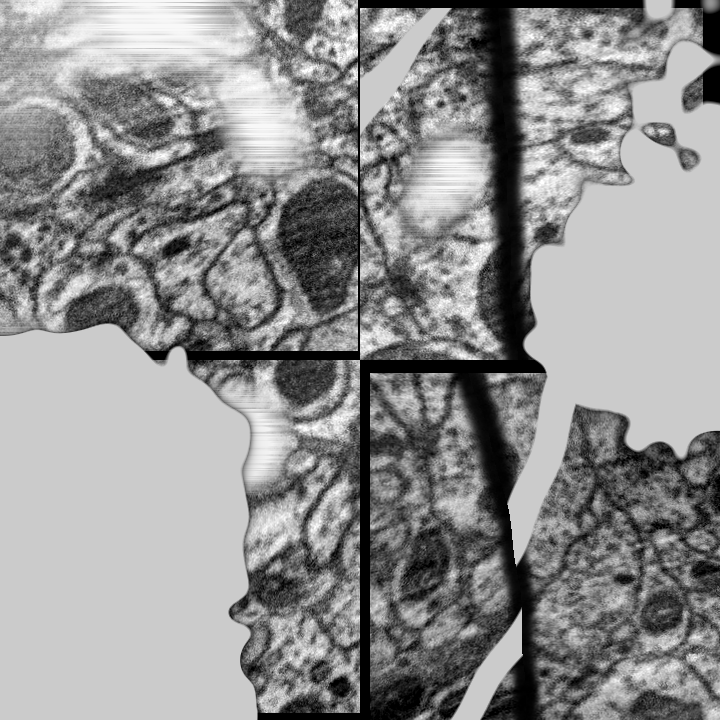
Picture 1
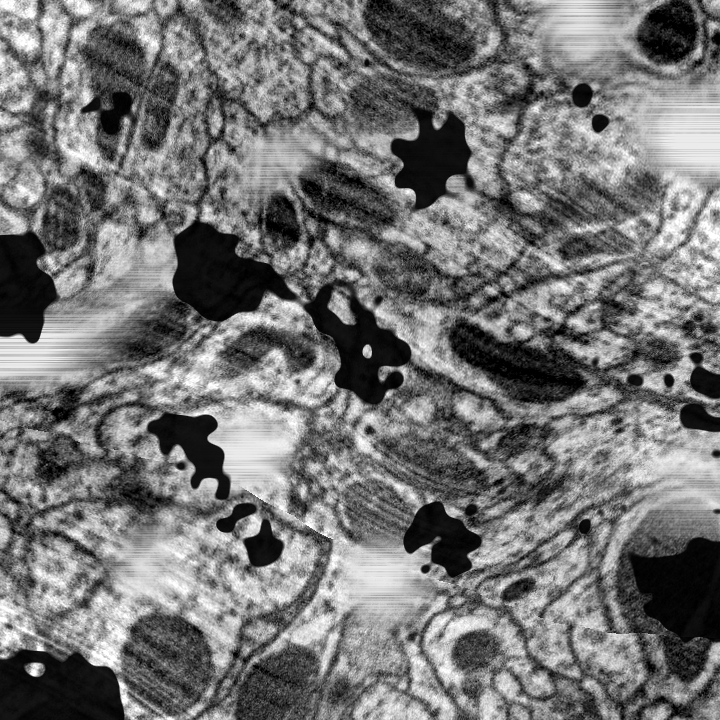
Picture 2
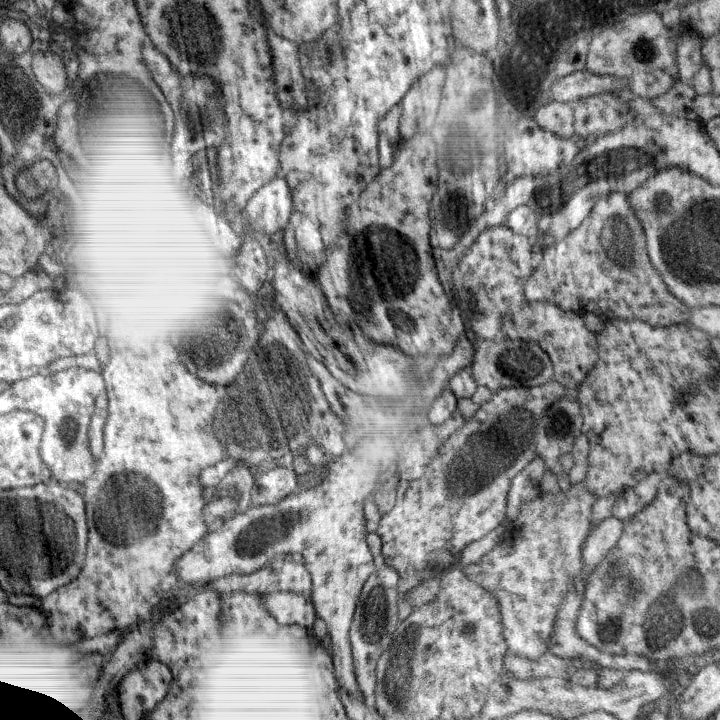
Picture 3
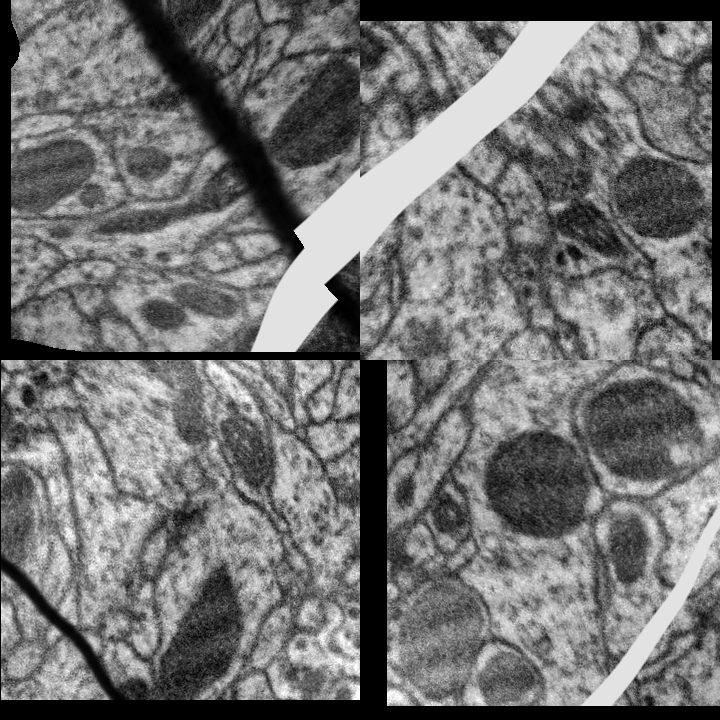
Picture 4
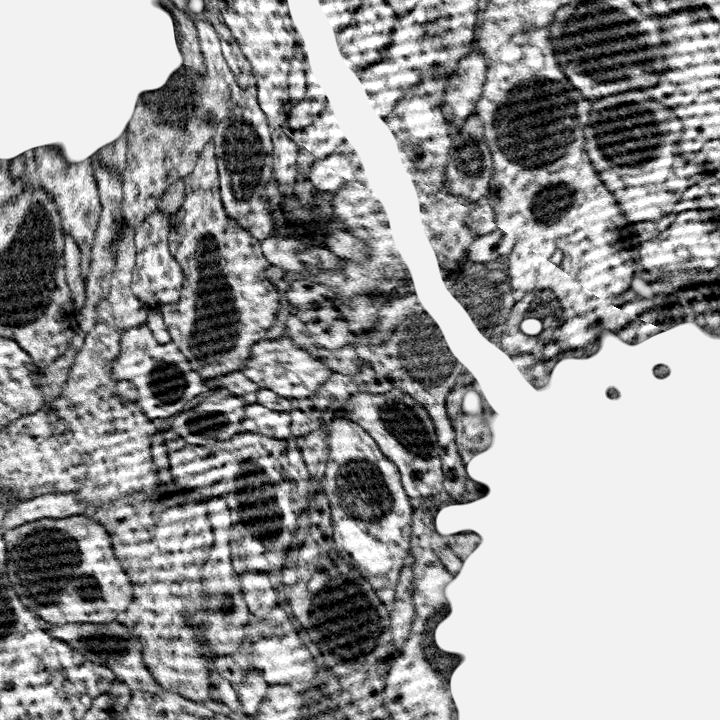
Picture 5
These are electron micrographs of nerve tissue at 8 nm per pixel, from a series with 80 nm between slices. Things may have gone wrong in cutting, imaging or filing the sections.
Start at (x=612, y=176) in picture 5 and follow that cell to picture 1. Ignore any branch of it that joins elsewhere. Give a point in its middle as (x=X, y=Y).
(x=186, y=250)

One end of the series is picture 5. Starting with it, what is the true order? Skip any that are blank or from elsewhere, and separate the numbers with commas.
5, 4, 3, 2, 1

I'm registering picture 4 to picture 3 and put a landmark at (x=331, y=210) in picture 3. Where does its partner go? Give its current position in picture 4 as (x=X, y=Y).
(x=372, y=157)

